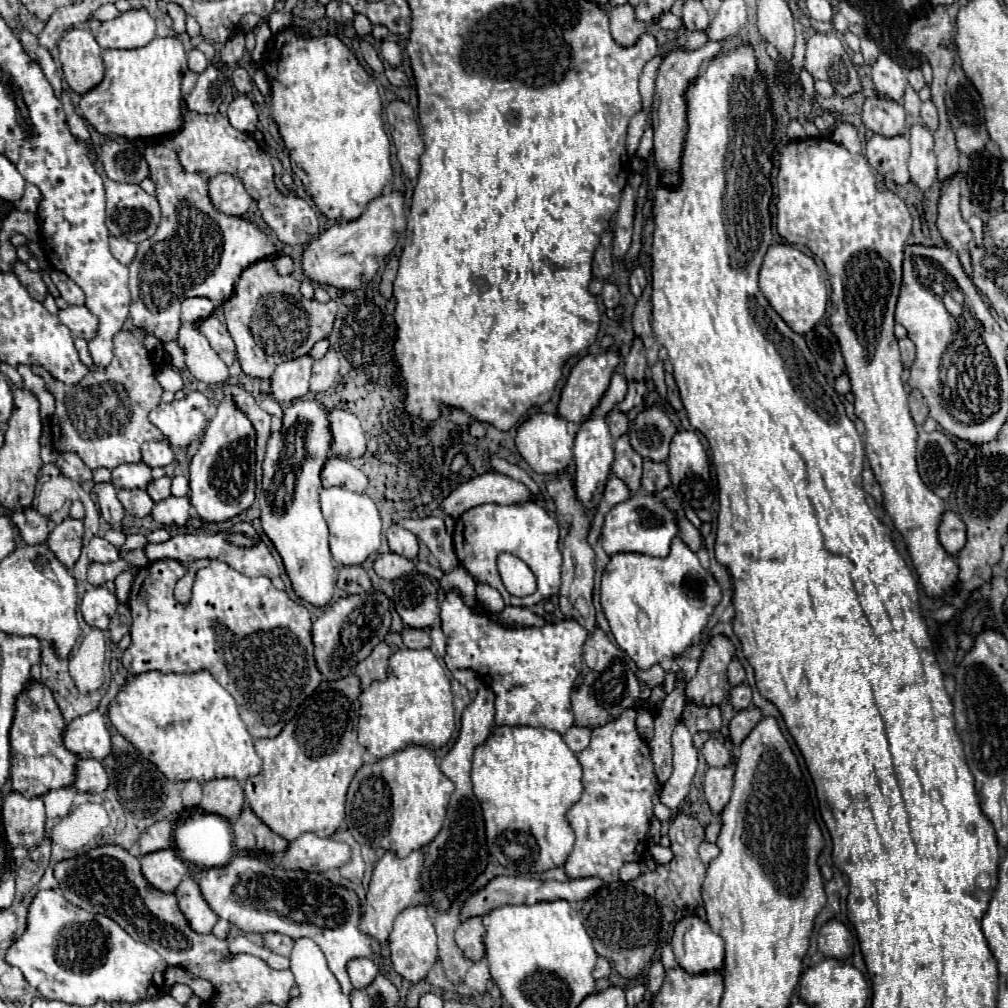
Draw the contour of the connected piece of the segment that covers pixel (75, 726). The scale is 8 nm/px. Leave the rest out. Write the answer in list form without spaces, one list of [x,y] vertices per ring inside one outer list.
[[[118,660],[110,662],[112,681],[99,704],[99,708],[95,712],[89,712],[85,716],[75,718],[65,728],[65,748],[69,748],[71,752],[77,752],[79,758],[103,760],[111,752],[111,740],[109,740],[105,715],[110,698],[115,698],[119,692],[118,685],[114,681],[118,665],[120,665]]]

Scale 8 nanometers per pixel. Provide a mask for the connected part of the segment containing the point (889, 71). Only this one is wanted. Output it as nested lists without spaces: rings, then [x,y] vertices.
[[[885,52],[879,54],[877,62],[871,66],[871,80],[873,80],[879,96],[885,96],[895,102],[903,100],[907,76],[889,54],[885,54]]]

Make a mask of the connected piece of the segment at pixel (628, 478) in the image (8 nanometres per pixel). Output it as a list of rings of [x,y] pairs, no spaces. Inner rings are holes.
[[[621,436],[615,442],[615,462],[611,474],[623,480],[631,492],[641,488],[641,462],[641,456],[629,444],[629,436]]]

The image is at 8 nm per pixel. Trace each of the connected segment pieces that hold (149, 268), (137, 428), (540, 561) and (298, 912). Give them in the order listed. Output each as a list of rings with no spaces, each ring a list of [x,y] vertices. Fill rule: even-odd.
[[[147,146],[145,160],[161,206],[161,222],[157,232],[137,246],[137,256],[129,266],[129,316],[137,328],[145,328],[145,332],[153,332],[159,340],[167,342],[177,340],[181,300],[203,296],[221,306],[233,296],[241,272],[249,264],[273,258],[277,250],[265,230],[249,218],[243,220],[243,216],[225,216],[217,212],[209,200],[209,180],[199,172],[185,172],[171,146]]]
[[[121,330],[113,336],[113,360],[101,372],[89,372],[71,392],[71,386],[57,382],[41,366],[33,366],[35,374],[47,380],[55,394],[57,410],[51,422],[53,448],[57,452],[75,452],[91,468],[117,468],[121,464],[141,462],[141,444],[147,440],[165,440],[161,430],[151,424],[149,412],[161,402],[163,388],[157,382],[157,366],[131,330]]]
[[[531,500],[525,504],[513,504],[513,506],[499,506],[499,504],[475,506],[459,516],[459,520],[455,524],[455,532],[453,532],[453,544],[455,544],[459,564],[465,566],[465,570],[471,572],[471,576],[477,582],[487,582],[493,588],[497,588],[499,594],[503,596],[505,604],[509,604],[509,606],[535,606],[537,602],[547,600],[559,592],[561,564],[563,564],[559,541],[559,526],[555,519],[543,506],[539,506]],[[499,552],[509,552],[509,554],[521,558],[531,568],[531,572],[537,578],[537,590],[531,596],[513,598],[505,590],[505,586],[497,574],[497,564],[495,564],[495,558]]]
[[[233,856],[221,868],[207,868],[197,878],[205,902],[217,912],[219,918],[229,920],[243,932],[279,932],[293,940],[303,936],[311,938],[327,956],[329,970],[337,976],[341,992],[349,994],[349,978],[345,964],[353,958],[371,958],[377,964],[383,960],[371,952],[369,938],[357,930],[359,924],[359,898],[355,892],[335,886],[317,872],[281,870],[267,864],[267,860],[253,856]]]

